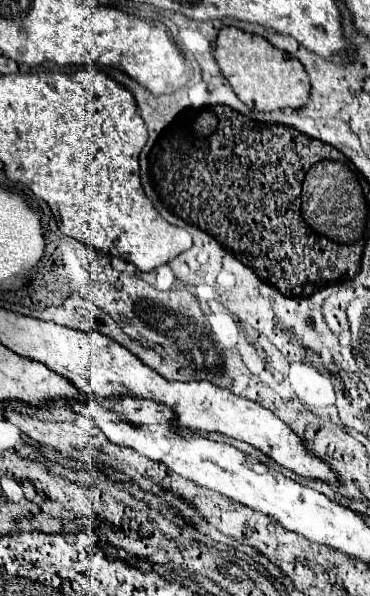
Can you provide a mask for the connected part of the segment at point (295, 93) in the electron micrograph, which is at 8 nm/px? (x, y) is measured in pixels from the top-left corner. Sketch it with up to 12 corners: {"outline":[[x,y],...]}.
{"outline":[[239,28],[217,36],[215,60],[253,112],[301,110],[301,62]]}

